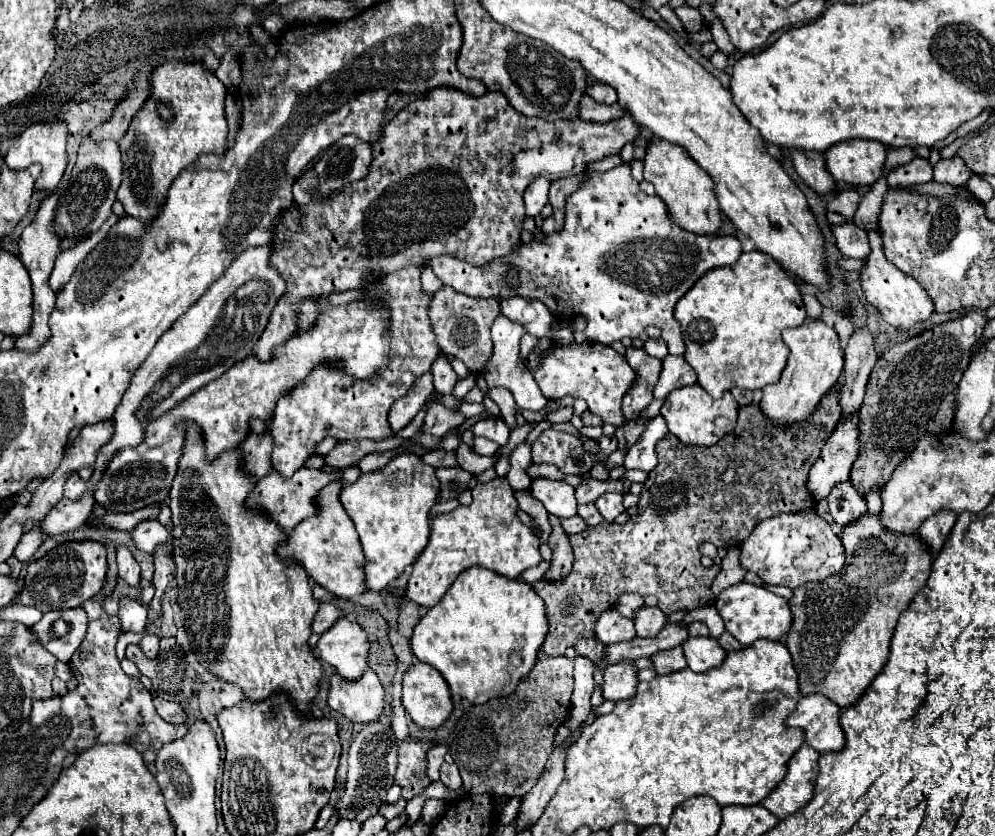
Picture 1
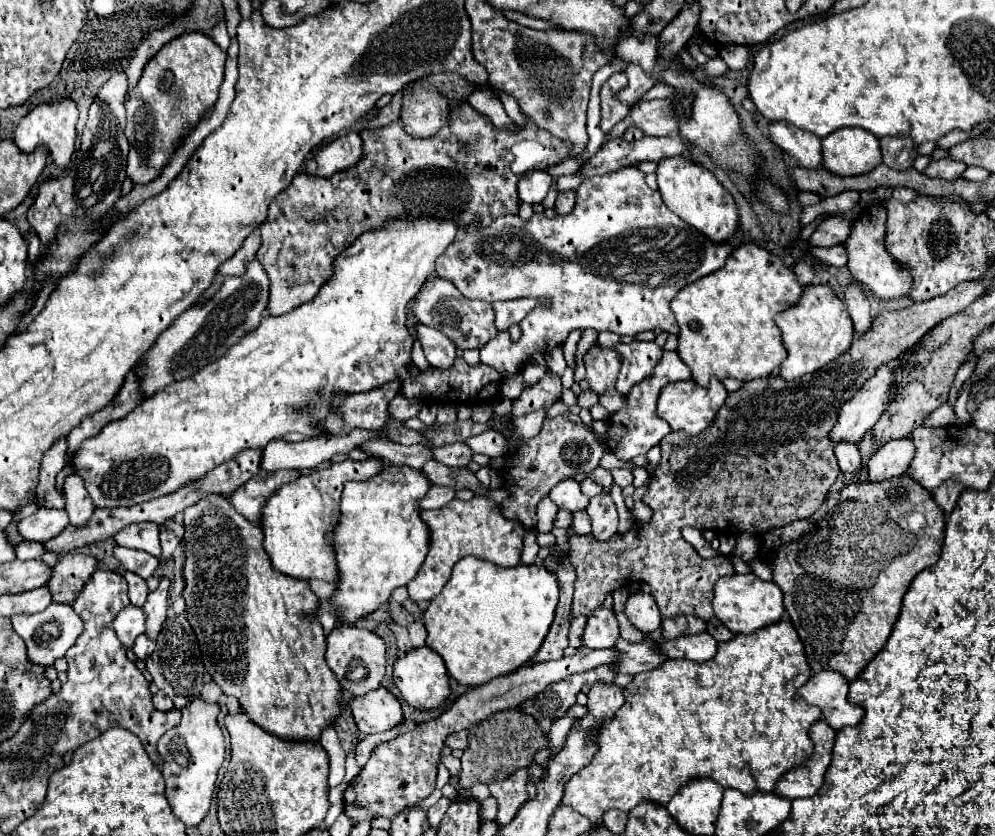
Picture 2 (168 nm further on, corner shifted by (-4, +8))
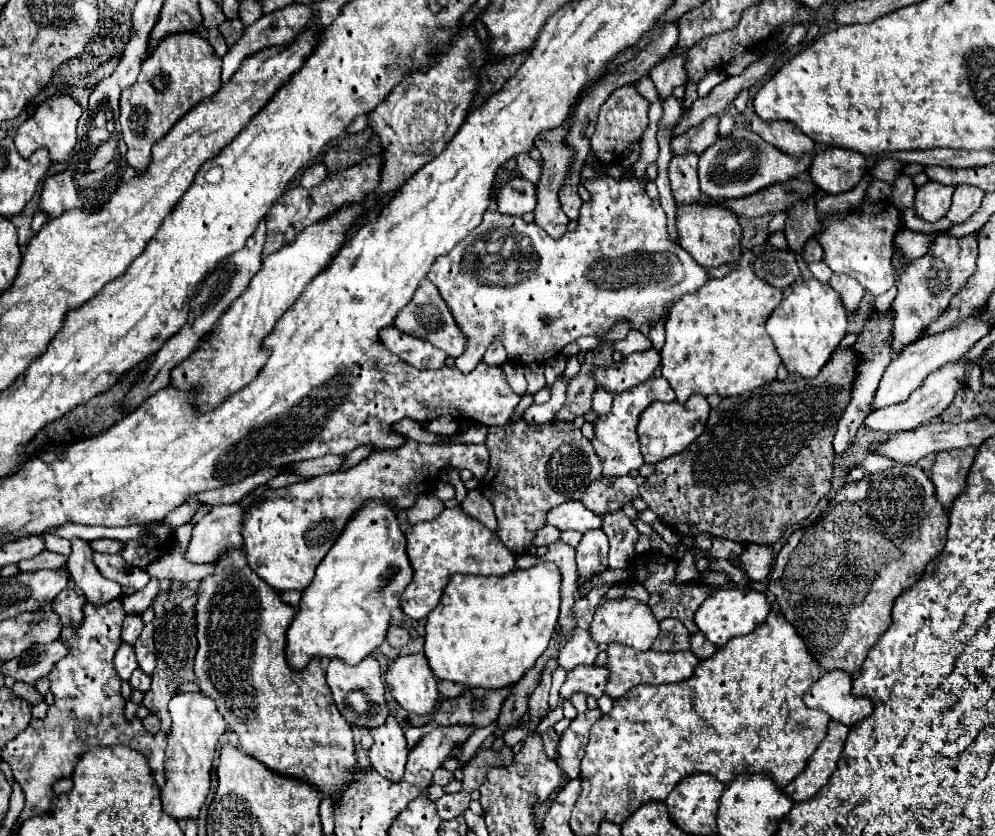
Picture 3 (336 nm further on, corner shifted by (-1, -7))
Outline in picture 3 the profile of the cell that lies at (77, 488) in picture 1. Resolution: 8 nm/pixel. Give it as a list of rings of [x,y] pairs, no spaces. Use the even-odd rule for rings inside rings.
[[[73,539],[73,551],[71,557],[67,561],[67,569],[71,573],[71,579],[75,583],[77,589],[83,591],[83,595],[87,597],[87,603],[91,605],[101,605],[101,603],[109,603],[115,599],[121,599],[121,585],[105,579],[99,569],[95,567],[95,563],[91,561],[91,547],[87,541],[83,539]]]

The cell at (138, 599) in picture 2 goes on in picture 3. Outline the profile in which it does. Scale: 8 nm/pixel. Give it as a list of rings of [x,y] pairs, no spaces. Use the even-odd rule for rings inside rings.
[[[127,615],[125,621],[123,621],[123,633],[121,633],[121,639],[127,641],[127,645],[133,645],[135,639],[141,635],[143,631],[143,621],[139,615]]]

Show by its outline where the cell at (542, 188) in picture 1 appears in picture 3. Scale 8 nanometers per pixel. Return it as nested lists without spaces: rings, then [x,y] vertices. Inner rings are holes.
[[[517,175],[497,191],[495,203],[497,203],[499,213],[525,215],[525,213],[533,211],[537,205],[535,185],[531,181],[527,181],[525,177]]]

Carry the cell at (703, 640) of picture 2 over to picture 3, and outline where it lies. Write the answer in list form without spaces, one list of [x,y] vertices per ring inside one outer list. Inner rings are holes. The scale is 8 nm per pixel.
[[[611,643],[607,647],[607,669],[609,669],[609,679],[605,687],[605,695],[611,699],[623,697],[631,687],[635,685],[663,685],[663,683],[677,683],[685,681],[693,675],[695,665],[699,659],[691,651],[669,651],[669,653],[659,653],[659,651],[635,651],[631,647],[623,647],[619,643]]]

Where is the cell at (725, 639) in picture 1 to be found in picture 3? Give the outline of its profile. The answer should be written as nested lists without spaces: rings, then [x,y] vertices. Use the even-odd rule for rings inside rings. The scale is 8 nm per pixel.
[[[693,633],[689,643],[691,643],[691,653],[699,659],[707,659],[715,653],[715,647],[711,643],[707,643],[707,639],[701,633]]]

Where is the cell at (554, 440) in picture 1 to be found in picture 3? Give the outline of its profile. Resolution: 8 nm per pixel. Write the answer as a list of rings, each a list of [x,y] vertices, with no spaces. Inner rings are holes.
[[[521,419],[501,427],[489,427],[485,441],[491,461],[489,471],[479,481],[479,491],[491,501],[499,523],[499,539],[515,553],[529,551],[545,515],[559,503],[581,499],[585,487],[601,477],[601,461],[591,441],[583,437],[573,423],[551,421],[539,427],[527,427]]]

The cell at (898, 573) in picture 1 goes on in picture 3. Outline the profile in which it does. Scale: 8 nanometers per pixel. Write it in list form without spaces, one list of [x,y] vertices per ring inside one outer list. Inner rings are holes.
[[[895,463],[891,469],[885,469],[885,471],[879,471],[879,473],[871,473],[871,475],[865,475],[861,481],[853,481],[853,483],[845,483],[837,495],[833,497],[833,501],[829,503],[829,507],[819,515],[819,519],[805,527],[805,529],[797,529],[787,541],[785,545],[781,547],[777,559],[775,559],[775,567],[769,575],[769,591],[775,595],[775,601],[777,605],[781,607],[783,615],[789,619],[789,623],[799,631],[801,639],[805,641],[807,649],[811,651],[811,655],[821,663],[821,667],[825,667],[827,671],[831,669],[843,669],[851,675],[857,675],[861,663],[865,661],[867,657],[867,651],[877,643],[879,635],[889,627],[891,623],[891,609],[893,609],[893,603],[895,599],[909,587],[913,585],[915,581],[919,581],[919,577],[923,575],[927,563],[931,559],[935,559],[943,547],[945,547],[945,541],[947,541],[947,527],[949,527],[949,515],[945,511],[945,507],[937,501],[935,497],[935,487],[933,487],[933,481],[929,477],[929,473],[925,473],[921,467],[917,465],[899,465]]]

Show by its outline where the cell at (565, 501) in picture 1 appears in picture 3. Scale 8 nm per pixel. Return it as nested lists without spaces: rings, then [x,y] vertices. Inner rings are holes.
[[[565,501],[547,515],[547,523],[555,525],[561,531],[575,529],[585,533],[591,529],[601,529],[603,519],[589,511],[587,507],[583,507],[581,501]]]

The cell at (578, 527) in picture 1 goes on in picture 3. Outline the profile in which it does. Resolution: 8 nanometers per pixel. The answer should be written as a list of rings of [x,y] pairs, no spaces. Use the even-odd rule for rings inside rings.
[[[543,525],[539,531],[537,531],[537,535],[535,535],[535,539],[533,539],[533,545],[537,545],[537,547],[541,547],[541,545],[551,545],[551,543],[555,543],[557,539],[559,539],[559,529],[557,527],[551,527],[551,525]]]

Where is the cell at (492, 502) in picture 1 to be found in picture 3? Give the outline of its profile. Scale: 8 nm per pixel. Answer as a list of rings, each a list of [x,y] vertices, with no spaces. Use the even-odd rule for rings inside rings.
[[[461,507],[443,509],[433,521],[417,523],[405,531],[407,557],[413,567],[413,581],[401,595],[401,609],[407,617],[425,619],[441,599],[441,593],[453,573],[471,575],[505,575],[515,569],[515,555],[509,551],[497,533],[487,529],[477,519],[469,517]]]

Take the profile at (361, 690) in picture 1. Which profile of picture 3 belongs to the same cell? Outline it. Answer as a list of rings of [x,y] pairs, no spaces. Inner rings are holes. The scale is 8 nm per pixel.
[[[389,717],[385,725],[377,729],[369,729],[369,733],[375,739],[373,747],[369,749],[373,769],[381,773],[387,781],[393,781],[393,783],[401,781],[407,755],[409,755],[403,729],[393,717]]]

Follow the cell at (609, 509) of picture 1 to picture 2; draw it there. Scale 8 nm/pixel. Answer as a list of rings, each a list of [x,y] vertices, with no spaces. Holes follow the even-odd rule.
[[[608,492],[590,498],[586,510],[592,518],[592,534],[596,536],[596,540],[608,540],[618,532],[618,512]]]

